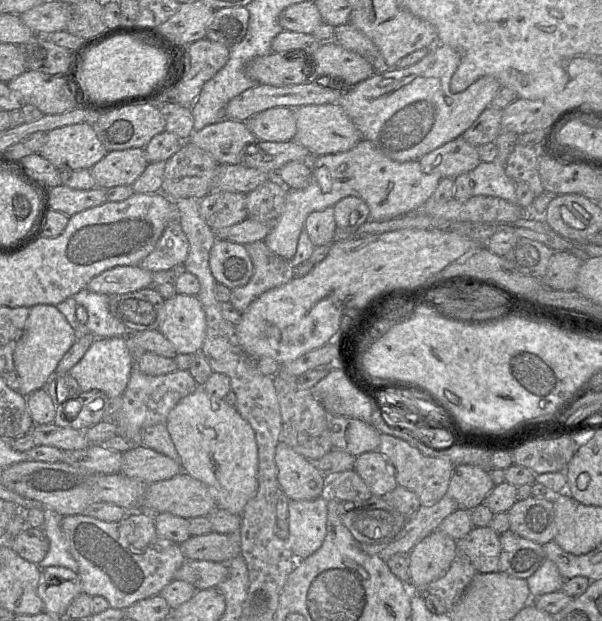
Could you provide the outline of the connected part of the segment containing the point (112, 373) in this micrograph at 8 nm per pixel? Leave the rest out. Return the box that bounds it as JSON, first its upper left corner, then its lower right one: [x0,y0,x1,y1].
[68,337,132,423]

